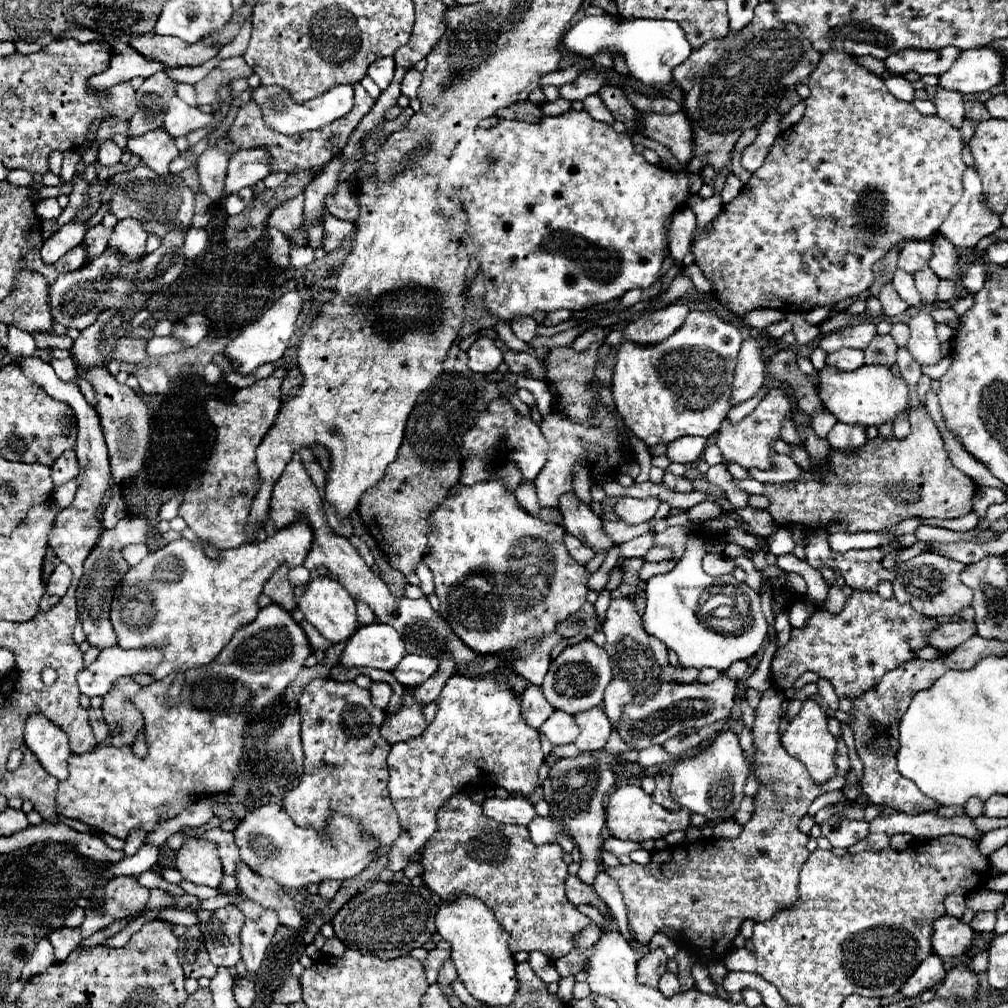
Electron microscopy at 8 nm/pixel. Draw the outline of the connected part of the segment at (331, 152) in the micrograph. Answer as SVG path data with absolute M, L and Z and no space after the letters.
M356 84L354 88L356 88L356 98L354 98L354 108L350 110L350 114L346 114L344 118L338 118L338 122L332 122L330 126L324 126L322 130L312 130L306 134L292 134L292 136L272 130L262 120L262 108L254 100L242 104L238 108L234 124L228 130L228 134L230 134L228 138L230 138L230 142L234 142L234 152L250 150L250 148L264 148L270 154L270 172L286 172L286 174L294 174L298 170L308 170L308 168L322 166L322 164L330 162L336 154L342 152L342 148L346 146L346 142L348 142L350 134L354 132L354 128L358 126L358 122L374 106L374 100L360 84Z

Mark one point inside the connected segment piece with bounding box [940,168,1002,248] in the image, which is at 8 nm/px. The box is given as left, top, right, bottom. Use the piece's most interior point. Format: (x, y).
(971, 219)

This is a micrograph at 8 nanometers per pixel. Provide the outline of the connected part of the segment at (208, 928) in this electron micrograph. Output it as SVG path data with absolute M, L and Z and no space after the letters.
M232 904L214 912L198 910L198 918L212 964L234 966L240 960L240 930L244 926L244 914Z

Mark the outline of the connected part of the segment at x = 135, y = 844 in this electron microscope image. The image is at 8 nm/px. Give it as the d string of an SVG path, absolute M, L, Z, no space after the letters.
M134 828L134 830L128 834L126 846L122 848L122 852L124 852L126 856L132 856L132 854L142 846L144 838L146 838L146 830L144 830L144 828Z

